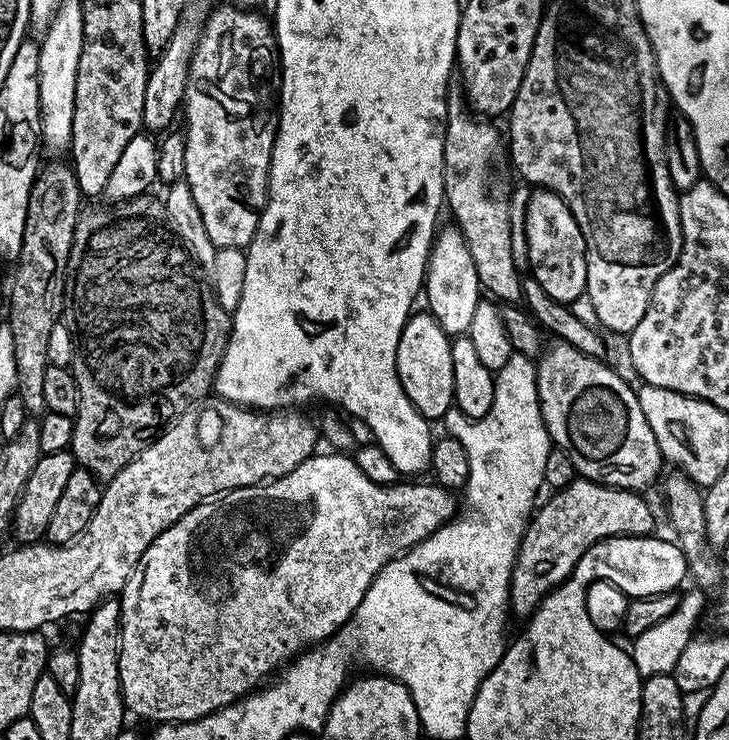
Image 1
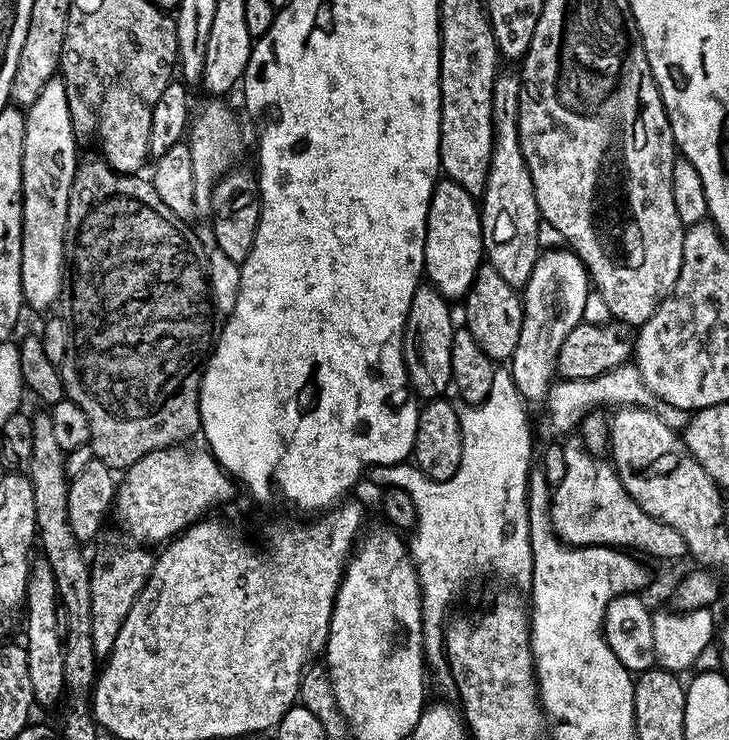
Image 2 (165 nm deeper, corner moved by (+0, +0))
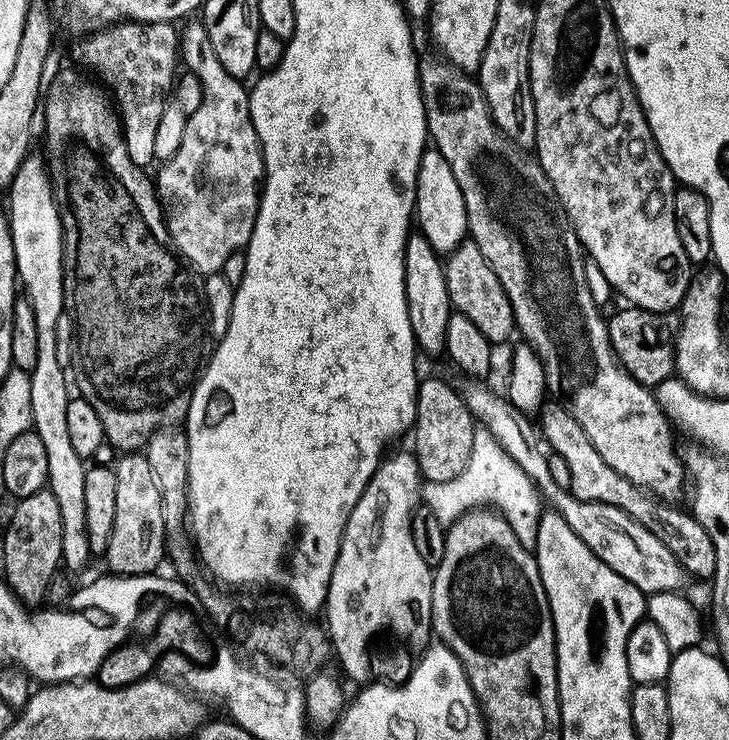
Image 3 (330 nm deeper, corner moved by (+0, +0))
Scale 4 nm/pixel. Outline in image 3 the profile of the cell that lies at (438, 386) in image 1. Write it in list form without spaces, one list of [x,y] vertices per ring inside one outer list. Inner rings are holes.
[[[423,234],[409,235],[404,247],[404,285],[406,286],[406,310],[410,314],[410,326],[416,339],[416,347],[428,356],[441,355],[446,342],[446,322],[454,315],[450,294],[446,290],[446,274],[441,253],[426,242]]]

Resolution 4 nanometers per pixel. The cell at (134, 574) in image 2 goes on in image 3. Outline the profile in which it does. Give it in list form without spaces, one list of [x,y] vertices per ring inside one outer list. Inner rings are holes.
[[[139,451],[121,455],[115,461],[114,467],[117,504],[114,513],[114,530],[110,530],[110,542],[103,554],[103,559],[108,560],[107,571],[122,576],[142,576],[155,573],[159,569],[156,567],[162,562],[165,563],[166,541],[162,522],[162,494],[158,494],[158,482],[154,478],[154,470],[150,467],[147,455],[141,454]]]

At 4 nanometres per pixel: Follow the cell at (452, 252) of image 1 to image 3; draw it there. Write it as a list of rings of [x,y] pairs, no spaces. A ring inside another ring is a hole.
[[[425,150],[422,162],[418,166],[418,182],[416,183],[415,223],[420,224],[419,231],[441,254],[453,252],[468,236],[468,215],[466,202],[462,202],[462,189],[458,187],[458,178],[454,178],[454,170],[446,158],[435,150]]]

